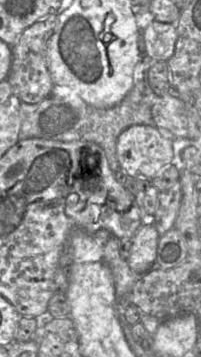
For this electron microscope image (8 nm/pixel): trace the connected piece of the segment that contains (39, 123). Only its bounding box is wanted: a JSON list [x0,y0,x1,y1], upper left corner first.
[18,30,157,172]

